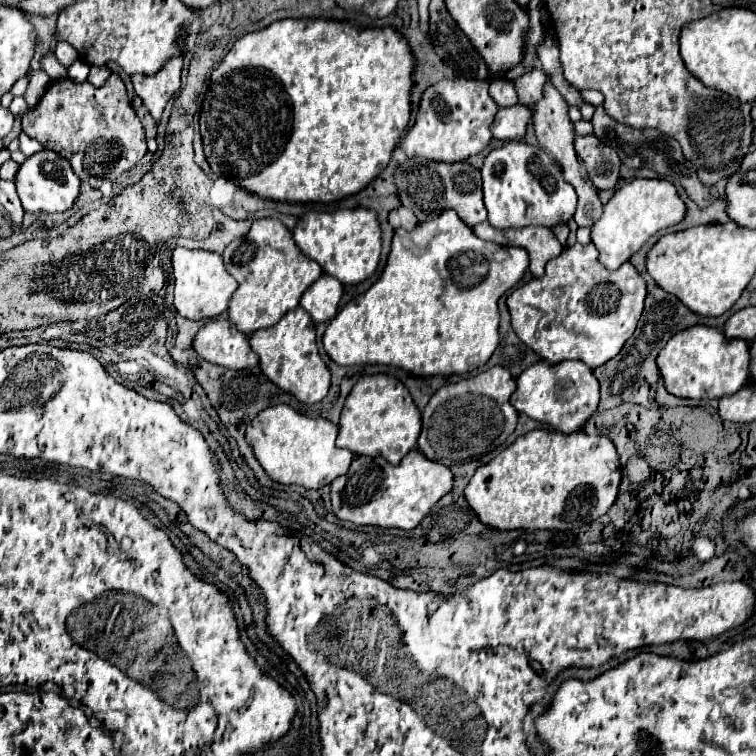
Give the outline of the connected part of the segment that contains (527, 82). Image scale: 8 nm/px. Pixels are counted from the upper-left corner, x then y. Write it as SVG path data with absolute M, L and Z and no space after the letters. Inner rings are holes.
M537 69L516 79L516 91L520 103L532 105L534 101L541 99L545 82L546 80L541 80L541 72L537 72Z

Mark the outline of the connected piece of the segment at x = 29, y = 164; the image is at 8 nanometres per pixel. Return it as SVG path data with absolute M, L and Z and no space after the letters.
M44 149L40 153L34 153L20 165L20 171L16 175L16 189L18 189L18 197L22 201L24 211L60 213L60 211L68 211L74 205L74 201L78 199L80 179L74 175L70 163L64 157L60 157L58 153L54 153L50 149Z

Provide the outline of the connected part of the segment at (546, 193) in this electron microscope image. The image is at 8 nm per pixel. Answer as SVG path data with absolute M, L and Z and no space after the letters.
M512 141L488 153L482 167L482 187L488 221L496 229L526 225L554 227L566 223L576 211L576 191L564 181L560 165L546 149L526 141Z

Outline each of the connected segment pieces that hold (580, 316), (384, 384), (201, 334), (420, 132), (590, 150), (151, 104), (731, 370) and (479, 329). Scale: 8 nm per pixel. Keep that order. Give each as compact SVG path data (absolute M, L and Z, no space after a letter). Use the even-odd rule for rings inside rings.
M576 243L574 247L564 247L558 257L550 259L546 263L546 273L542 277L530 279L528 283L514 289L508 295L506 305L510 311L512 329L536 355L540 355L552 365L558 365L568 359L578 359L584 361L590 369L596 369L612 357L616 357L616 353L620 353L628 337L632 337L644 309L644 297L644 279L636 273L630 261L622 263L616 271L608 271L600 265L598 249L594 247L594 243Z
M364 375L346 397L338 427L338 447L350 449L356 455L380 455L396 465L416 447L416 437L420 435L420 411L416 409L408 389L396 377Z
M226 317L208 321L196 333L192 347L202 359L226 369L252 369L258 365L258 357L250 349L248 337Z
M468 77L442 79L424 91L416 123L402 139L402 147L408 157L426 157L444 163L466 161L468 157L488 147L492 139L490 123L494 121L496 111L498 105L488 95L486 81L476 81Z
M578 135L574 137L574 147L580 159L586 165L588 177L598 189L612 189L618 183L620 157L616 149L600 143L596 135Z
M182 55L168 59L156 75L132 75L132 83L138 97L144 101L156 121L162 117L168 99L180 89L180 71Z
M696 325L676 333L656 357L666 391L686 399L720 399L740 391L748 379L750 351L740 339L726 339L720 329Z
M452 209L444 211L438 219L418 223L412 231L396 229L380 279L366 293L348 301L330 321L322 337L324 351L336 365L382 363L418 377L470 373L482 367L494 353L500 321L498 299L522 279L526 267L526 249L504 247L476 237Z

